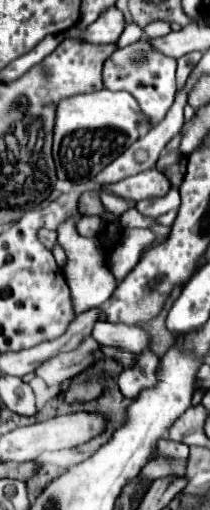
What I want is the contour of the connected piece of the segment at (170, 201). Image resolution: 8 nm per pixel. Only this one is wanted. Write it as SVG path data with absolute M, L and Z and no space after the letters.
M173 187L171 193L167 197L161 197L161 199L149 199L149 201L139 201L135 205L135 209L145 215L145 217L159 217L171 209L177 209L179 207L179 191Z

